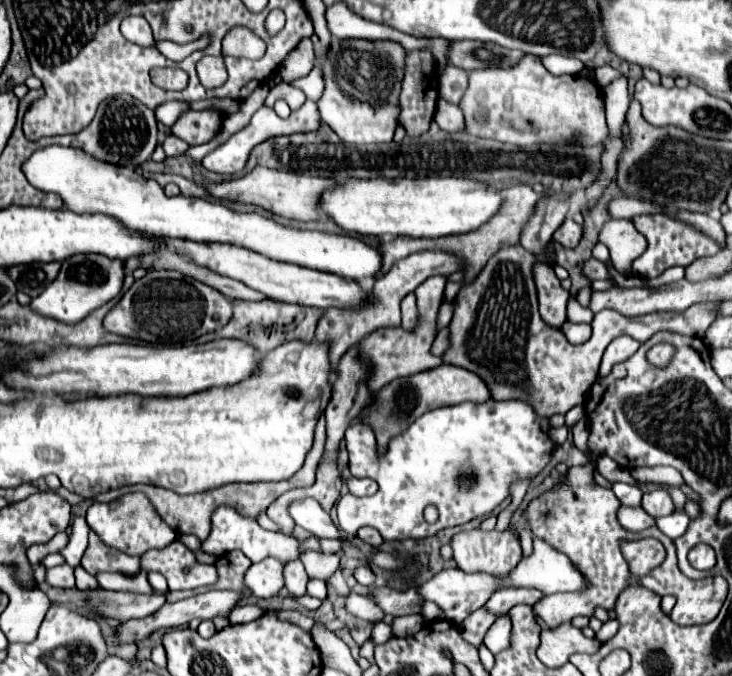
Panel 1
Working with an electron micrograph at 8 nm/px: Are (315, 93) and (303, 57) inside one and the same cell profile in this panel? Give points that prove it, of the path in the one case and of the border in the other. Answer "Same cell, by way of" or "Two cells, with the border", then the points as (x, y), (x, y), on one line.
Two cells, with the border (293, 84), (296, 80), (305, 78), (311, 72), (311, 69), (315, 66), (315, 63), (317, 61)

